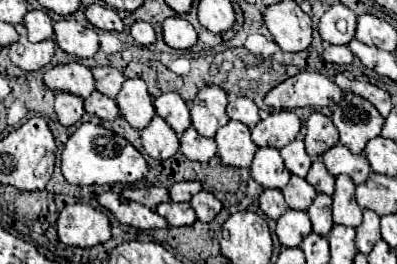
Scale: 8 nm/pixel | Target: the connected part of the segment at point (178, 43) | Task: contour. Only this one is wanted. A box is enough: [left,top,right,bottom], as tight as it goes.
[163,17,197,49]

